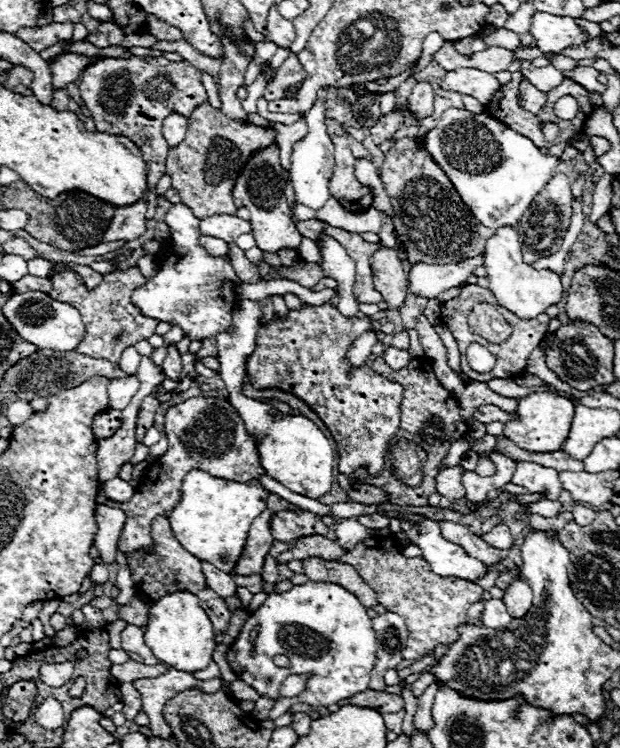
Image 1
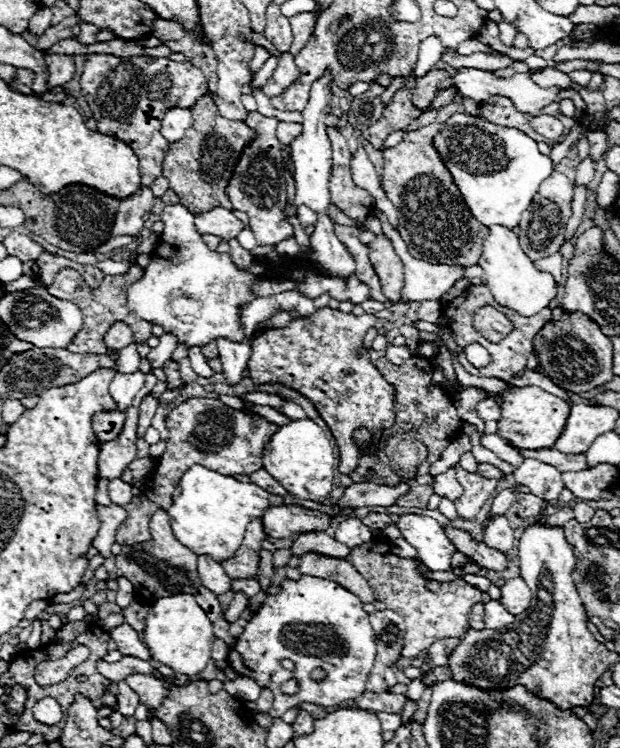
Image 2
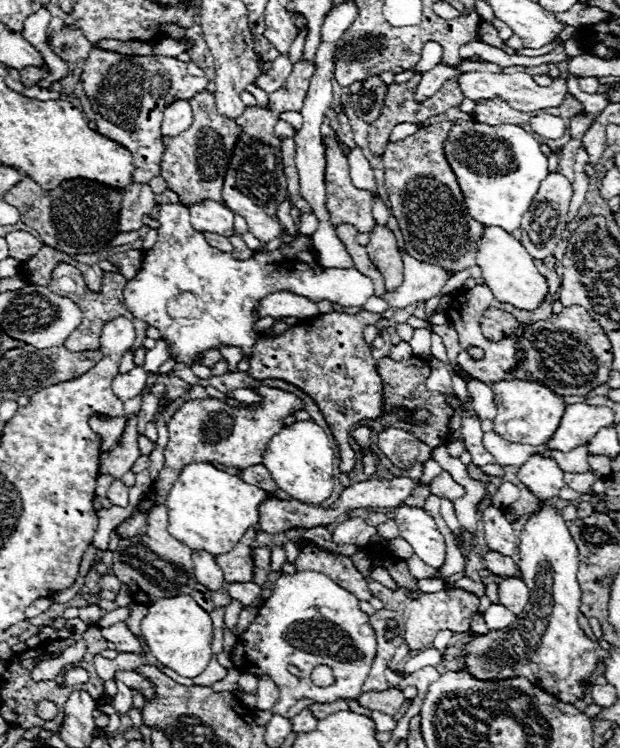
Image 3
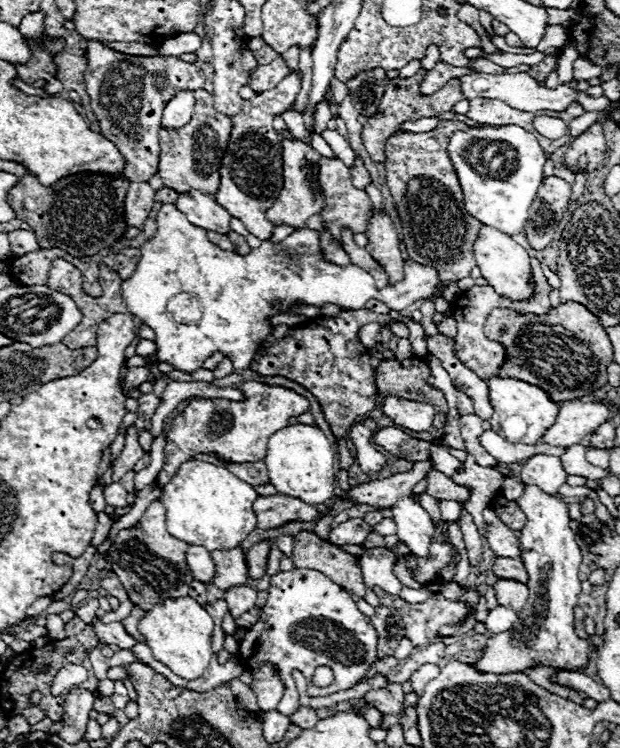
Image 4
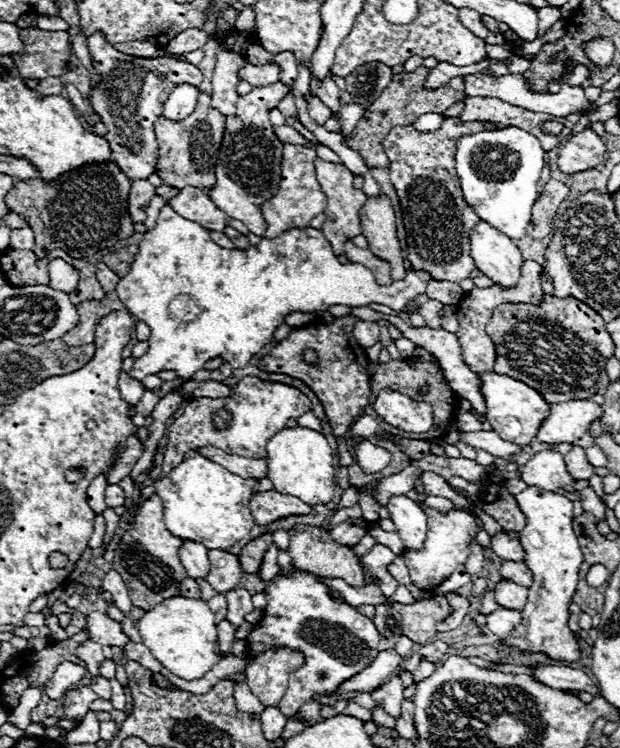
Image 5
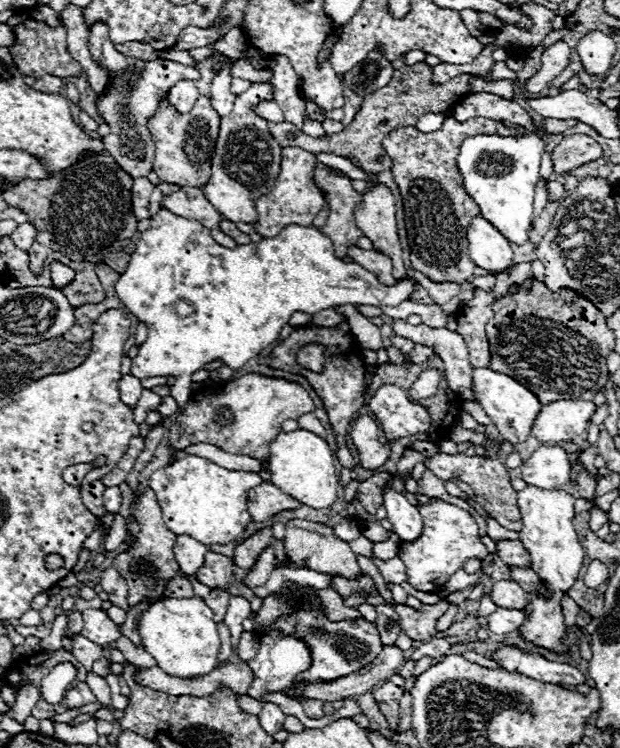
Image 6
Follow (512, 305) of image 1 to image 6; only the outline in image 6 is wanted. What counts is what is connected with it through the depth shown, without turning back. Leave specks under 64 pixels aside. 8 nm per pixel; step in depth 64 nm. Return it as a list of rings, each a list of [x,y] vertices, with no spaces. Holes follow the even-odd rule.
[[[480,214],[468,228],[468,254],[476,266],[494,276],[514,266],[512,244]]]

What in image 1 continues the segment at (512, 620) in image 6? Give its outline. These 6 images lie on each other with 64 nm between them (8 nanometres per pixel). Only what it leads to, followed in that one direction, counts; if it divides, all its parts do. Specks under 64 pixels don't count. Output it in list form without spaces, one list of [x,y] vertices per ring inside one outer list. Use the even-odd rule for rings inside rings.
[[[486,600],[484,602],[484,612],[482,612],[482,624],[486,628],[494,628],[494,630],[502,630],[506,628],[506,624],[512,622],[512,616],[506,612],[506,606],[502,600]]]

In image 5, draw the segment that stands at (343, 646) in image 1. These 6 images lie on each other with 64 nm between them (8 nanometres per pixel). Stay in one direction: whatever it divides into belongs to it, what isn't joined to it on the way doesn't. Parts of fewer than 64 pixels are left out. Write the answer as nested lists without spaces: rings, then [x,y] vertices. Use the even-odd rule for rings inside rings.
[[[296,570],[294,574],[288,574],[288,576],[276,576],[268,582],[268,588],[266,588],[266,598],[268,598],[268,604],[264,608],[264,616],[262,620],[254,626],[254,630],[246,636],[246,654],[250,658],[254,656],[260,656],[262,652],[266,652],[266,648],[290,648],[290,650],[298,650],[304,654],[304,664],[302,668],[298,668],[296,672],[290,674],[290,684],[288,684],[288,690],[284,694],[284,698],[280,700],[278,704],[278,710],[292,718],[300,706],[308,700],[312,700],[314,696],[324,696],[324,694],[330,694],[330,692],[336,692],[336,688],[344,682],[344,680],[350,680],[352,676],[360,674],[364,668],[368,668],[374,658],[378,656],[378,642],[380,642],[380,634],[376,630],[376,626],[372,624],[370,618],[362,616],[356,608],[352,608],[346,600],[334,600],[330,596],[330,586],[322,584],[316,580],[316,574],[312,572],[302,572],[302,570]],[[324,670],[326,672],[326,678],[322,680],[318,676],[318,672]]]

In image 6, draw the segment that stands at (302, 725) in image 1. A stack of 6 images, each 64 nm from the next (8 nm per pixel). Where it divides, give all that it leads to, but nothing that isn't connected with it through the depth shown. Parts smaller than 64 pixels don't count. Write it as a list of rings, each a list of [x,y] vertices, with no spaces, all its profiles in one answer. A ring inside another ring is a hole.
[[[306,700],[302,706],[304,706],[306,716],[310,716],[310,718],[322,718],[324,716],[322,700]]]

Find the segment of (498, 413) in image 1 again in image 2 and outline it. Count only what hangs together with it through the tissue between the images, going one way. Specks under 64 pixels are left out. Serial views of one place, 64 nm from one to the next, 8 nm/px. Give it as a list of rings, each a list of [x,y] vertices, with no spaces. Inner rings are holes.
[[[492,398],[478,402],[476,414],[478,414],[478,418],[484,420],[484,422],[488,422],[488,420],[500,420],[500,418],[502,418],[502,416],[500,416],[500,406],[498,406]]]

